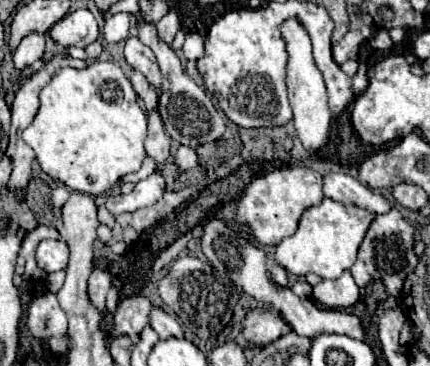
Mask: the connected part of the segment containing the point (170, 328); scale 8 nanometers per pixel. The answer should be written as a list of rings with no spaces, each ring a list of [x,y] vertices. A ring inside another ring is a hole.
[[[153,305],[151,309],[151,315],[149,315],[149,323],[151,327],[159,333],[161,339],[167,339],[167,337],[183,337],[183,327],[179,323],[179,319],[167,311],[163,311],[161,307]]]

